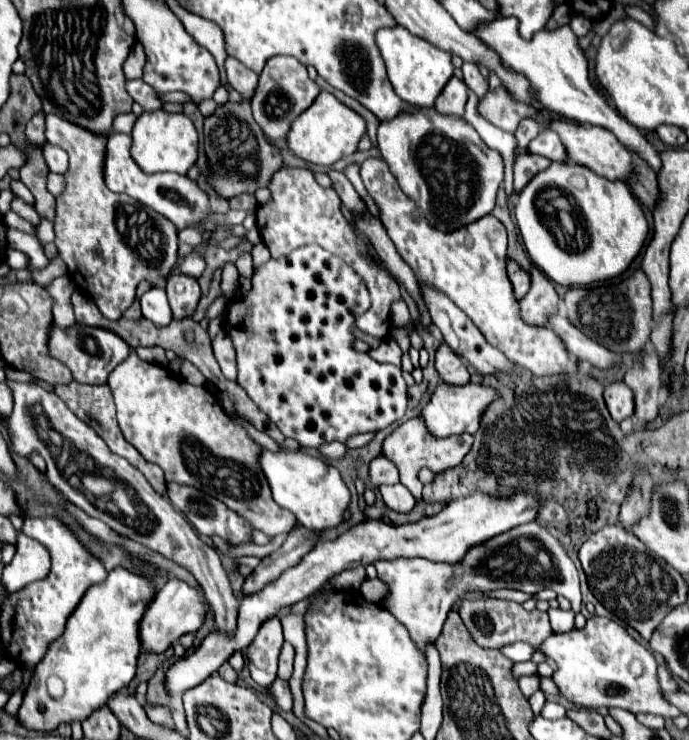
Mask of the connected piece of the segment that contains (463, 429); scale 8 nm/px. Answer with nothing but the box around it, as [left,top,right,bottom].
[421,383,497,437]

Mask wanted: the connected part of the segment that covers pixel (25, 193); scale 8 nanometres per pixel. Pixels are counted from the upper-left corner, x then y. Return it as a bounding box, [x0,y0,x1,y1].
[11,181,35,205]

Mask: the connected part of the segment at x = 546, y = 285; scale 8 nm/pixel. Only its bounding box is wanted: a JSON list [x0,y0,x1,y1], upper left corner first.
[519,267,559,327]

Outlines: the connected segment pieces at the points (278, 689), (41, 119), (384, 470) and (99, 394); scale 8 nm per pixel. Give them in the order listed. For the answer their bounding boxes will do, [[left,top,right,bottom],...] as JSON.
[[267,679,293,711],[27,113,45,145],[371,457,399,487],[55,381,165,495]]

